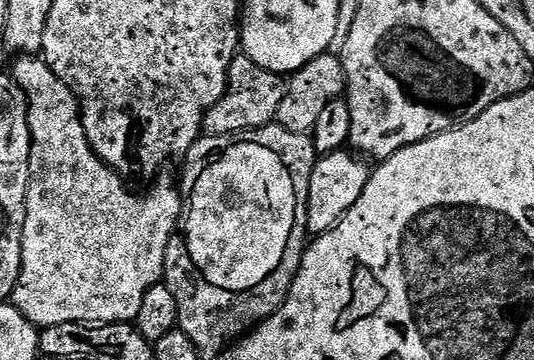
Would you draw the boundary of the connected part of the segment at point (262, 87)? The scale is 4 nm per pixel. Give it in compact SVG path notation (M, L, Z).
M236 55L227 72L225 95L205 115L203 133L209 136L242 133L272 124L278 118L284 88L285 81L280 74L257 67L246 55Z

